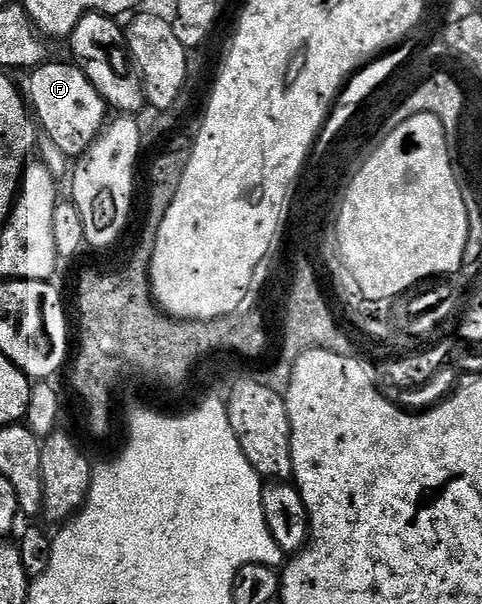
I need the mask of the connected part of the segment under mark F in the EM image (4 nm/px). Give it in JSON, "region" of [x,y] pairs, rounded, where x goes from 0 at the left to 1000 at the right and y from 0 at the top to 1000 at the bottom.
{"region":[[[89,103],[60,121],[58,172],[93,230],[116,235],[116,242],[124,242],[124,248],[141,262],[160,262],[187,247],[191,235],[199,235],[199,228],[220,210],[224,180],[216,162],[199,156],[199,142],[183,136],[174,116],[166,116],[160,106],[104,104]]]}

